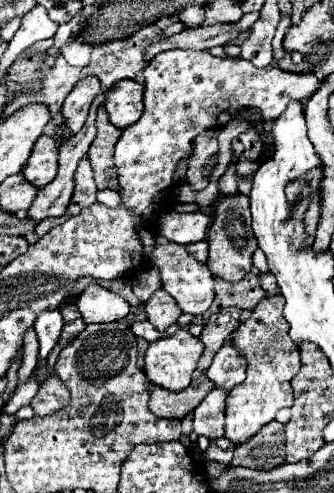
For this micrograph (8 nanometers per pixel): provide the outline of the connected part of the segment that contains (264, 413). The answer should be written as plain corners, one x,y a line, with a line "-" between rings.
273,295
265,297
255,311
247,315
247,319
239,325
239,329
231,335
233,345
247,357
247,379
241,385
235,385
227,397
225,411
225,437
241,445
249,441
261,427
271,423
279,409
293,405
293,389
291,379
297,375
301,367
299,347
291,343
289,327
283,317
283,297

